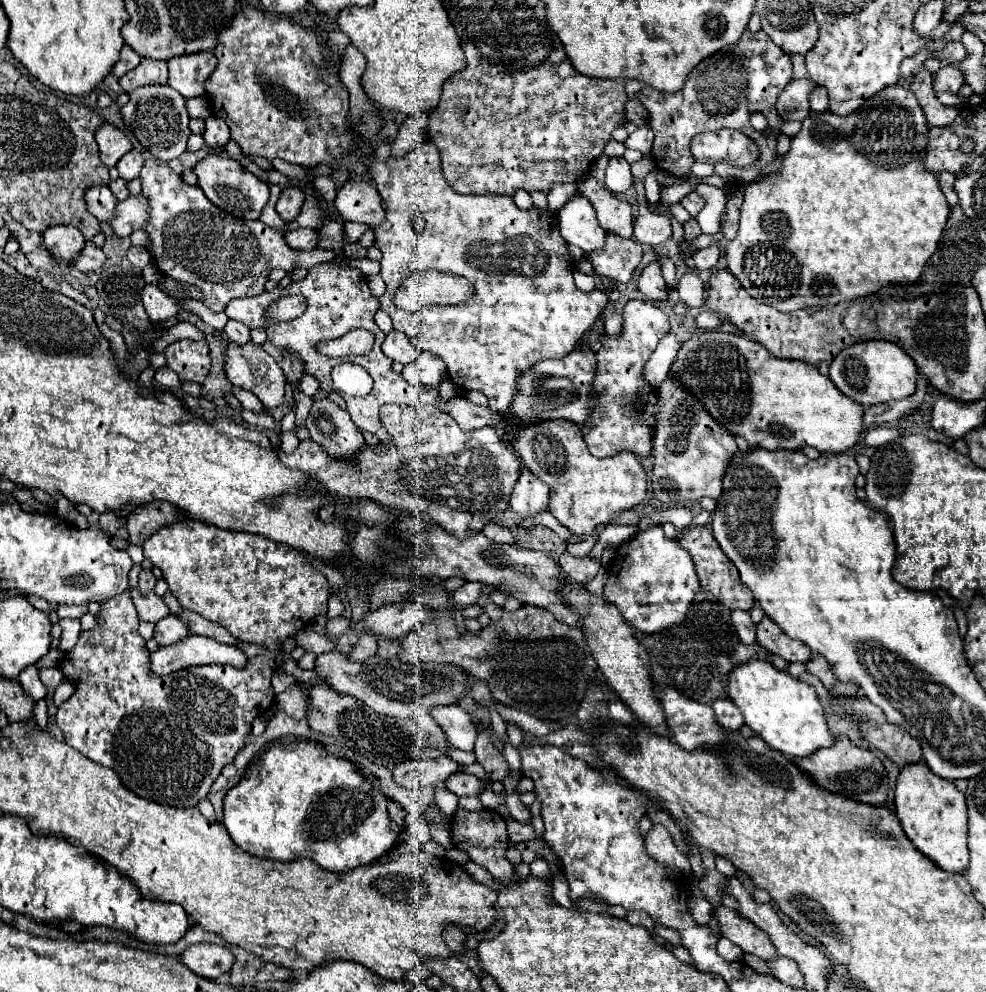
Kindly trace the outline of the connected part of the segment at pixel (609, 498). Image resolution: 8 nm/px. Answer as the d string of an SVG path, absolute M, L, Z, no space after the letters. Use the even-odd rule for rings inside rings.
M551 420L545 424L537 424L537 426L525 426L525 428L517 428L517 436L511 440L519 458L523 460L523 464L535 474L539 476L551 490L549 494L549 512L565 526L569 528L573 534L577 536L591 536L599 526L609 526L613 524L615 516L631 510L635 506L639 506L645 500L647 494L647 474L641 466L641 462L625 452L625 454L617 454L609 460L597 460L595 456L589 454L587 444L581 436L581 428L569 420Z

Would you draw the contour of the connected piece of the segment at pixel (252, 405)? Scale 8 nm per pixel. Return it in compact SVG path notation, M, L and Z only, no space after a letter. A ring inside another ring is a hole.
M233 388L233 394L235 398L241 402L241 406L245 410L251 410L251 412L263 412L263 404L257 400L257 396L253 396L251 392L245 392L243 388Z

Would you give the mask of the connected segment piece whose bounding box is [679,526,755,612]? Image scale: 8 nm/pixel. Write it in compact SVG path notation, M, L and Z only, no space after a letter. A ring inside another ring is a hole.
M697 526L693 528L691 532L687 532L687 536L683 536L679 540L679 544L683 548L687 548L691 552L691 558L695 562L695 570L697 570L697 576L699 576L699 582L701 582L701 588L711 592L721 604L725 604L729 610L751 610L755 598L753 594L749 592L749 588L745 584L741 584L739 580L739 572L737 568L731 564L731 560L723 554L723 550L719 548L717 540L713 538L711 530L707 526Z

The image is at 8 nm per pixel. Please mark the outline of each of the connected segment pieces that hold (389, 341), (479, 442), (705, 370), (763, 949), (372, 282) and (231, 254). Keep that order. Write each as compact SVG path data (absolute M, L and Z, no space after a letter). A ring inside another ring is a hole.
M395 330L391 334L387 334L387 338L383 342L383 352L393 362L401 362L401 364L411 364L419 356L419 350L411 344L411 340L405 334L399 334Z
M385 404L385 406L381 406L379 416L381 416L383 428L385 428L387 434L391 436L389 446L385 446L383 442L379 442L379 444L375 444L375 446L363 444L363 448L357 452L355 458L351 458L351 460L337 460L337 458L329 456L321 444L317 444L315 440L309 438L309 440L305 440L305 442L299 442L299 446L297 446L291 454L283 452L281 446L277 444L277 448L279 448L279 460L281 460L287 468L297 468L297 470L301 470L301 472L309 472L309 476L313 476L313 478L319 478L319 482L323 484L323 488L327 488L327 490L331 492L331 496L337 496L337 498L351 498L351 500L353 500L353 498L365 498L365 500L375 500L375 502L379 502L379 504L383 504L383 506L387 506L387 508L411 510L411 512L417 512L417 514L427 514L439 528L445 528L445 532L449 532L449 534L455 536L455 538L467 538L467 536L473 534L473 532L481 532L483 526L485 526L487 522L493 522L493 518L497 518L499 514L503 514L503 512L507 510L509 496L511 496L513 484L517 482L521 462L519 462L519 458L499 440L497 430L493 430L493 428L481 428L481 430L463 432L463 430L457 426L457 422L455 422L447 412L443 412L443 410L435 408L435 406L401 406L401 404Z
M701 332L693 334L677 354L677 360L671 366L671 376L681 380L705 406L705 410L721 422L731 434L743 436L751 448L765 450L799 450L803 446L813 446L823 454L841 454L859 444L863 426L865 408L849 396L845 396L829 376L819 374L815 366L797 360L785 360L771 356L765 346L753 342L745 336L727 334L727 332Z
M719 906L717 908L717 918L719 918L721 936L729 938L743 952L753 954L753 956L757 956L765 962L769 962L777 956L775 948L769 944L769 940L765 940L765 934L753 922L739 916L735 910Z
M379 274L367 276L367 284L369 284L369 288L371 288L373 296L377 296L377 298L379 298L379 296L385 292L385 282L383 282L383 278L381 278Z
M145 160L139 178L143 186L141 194L149 200L149 218L143 224L143 230L147 232L149 252L151 256L155 256L155 266L159 274L183 284L199 286L203 294L203 304L205 294L217 294L219 298L223 296L223 304L219 306L225 306L227 298L257 296L265 292L265 282L273 268L313 268L315 264L327 262L335 256L333 250L325 248L315 248L309 252L291 250L283 234L269 228L261 220L235 218L225 212L219 214L219 208L209 204L201 188L185 184L183 178L161 160ZM209 272L225 272L221 276L213 276L217 280L215 286L211 282L211 292ZM227 272L231 272L231 276L227 276Z

